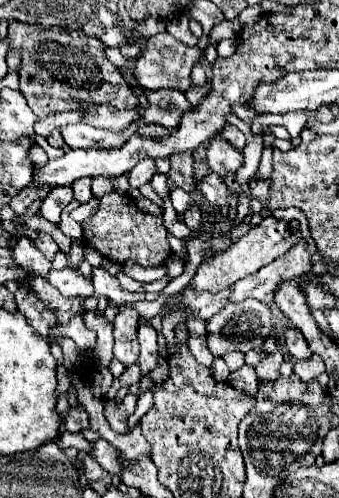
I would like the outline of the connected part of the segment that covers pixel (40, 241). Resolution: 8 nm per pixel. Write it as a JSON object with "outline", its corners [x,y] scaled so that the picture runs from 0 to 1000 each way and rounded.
{"outline":[[[115,466],[109,482],[103,482],[103,494],[133,510],[139,522],[156,522],[162,510],[168,510],[168,502],[174,502],[174,494],[162,490],[162,482],[139,466]]]}

